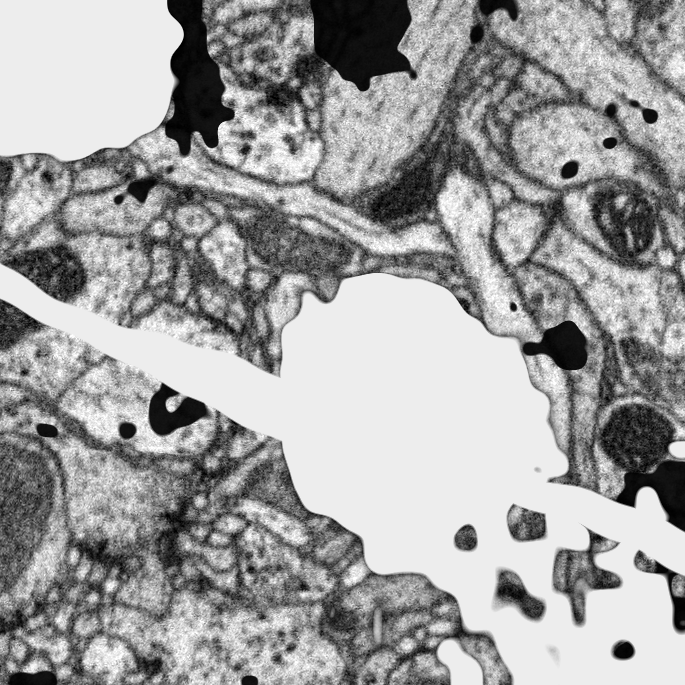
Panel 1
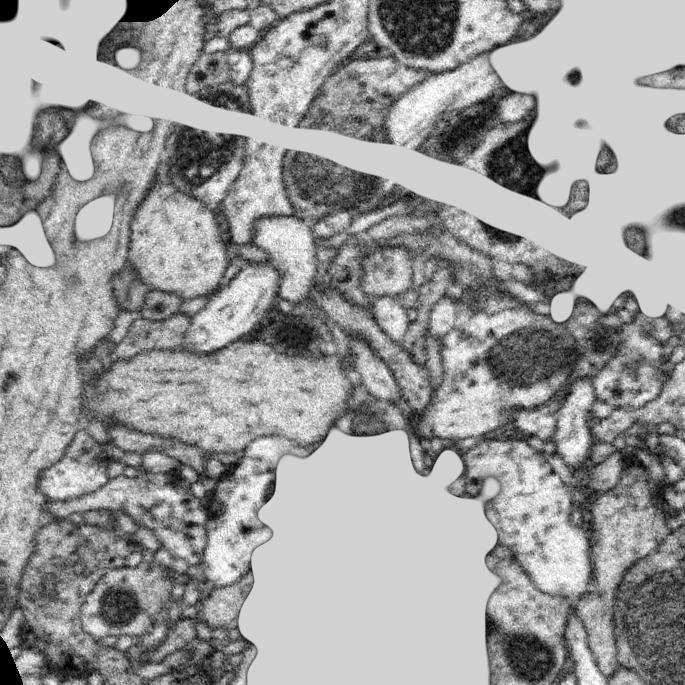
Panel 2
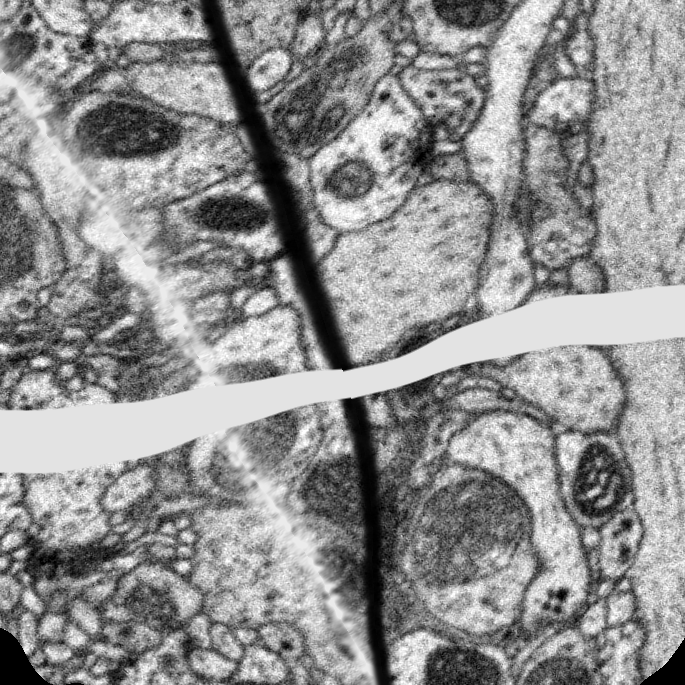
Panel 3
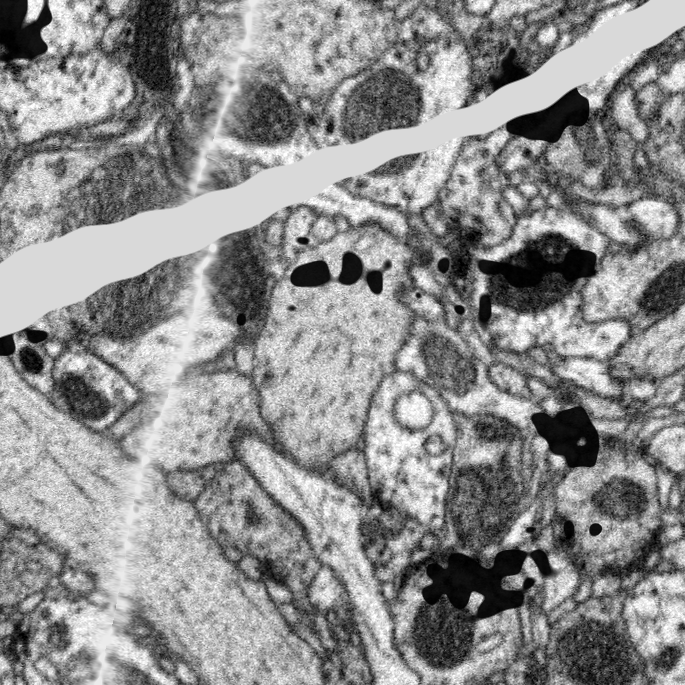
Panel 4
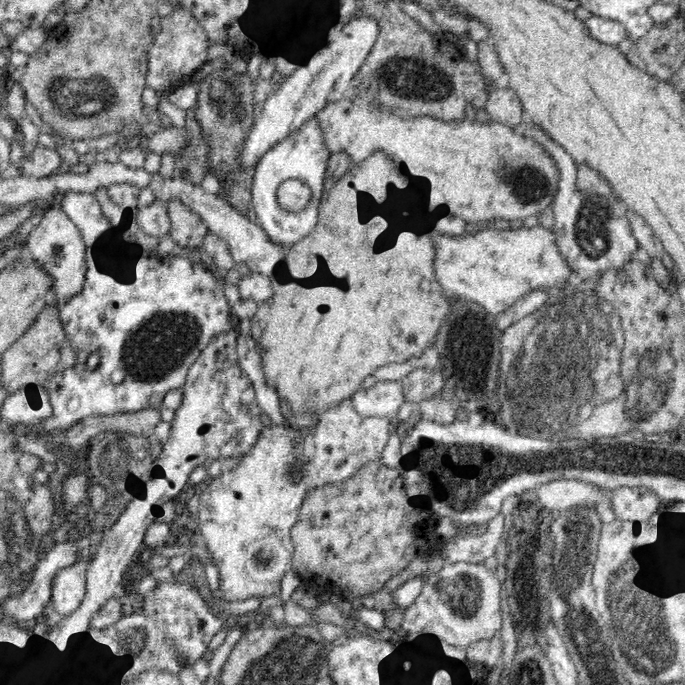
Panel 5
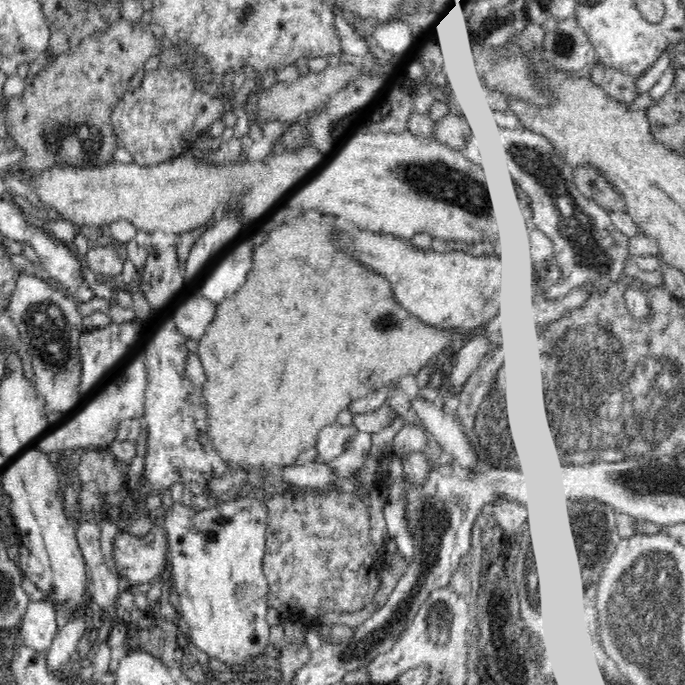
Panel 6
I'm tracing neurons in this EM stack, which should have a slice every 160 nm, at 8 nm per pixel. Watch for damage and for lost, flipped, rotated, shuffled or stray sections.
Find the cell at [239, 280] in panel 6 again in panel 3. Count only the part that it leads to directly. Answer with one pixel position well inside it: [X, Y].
[365, 172]

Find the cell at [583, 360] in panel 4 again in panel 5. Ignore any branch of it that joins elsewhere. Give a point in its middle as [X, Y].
[82, 209]

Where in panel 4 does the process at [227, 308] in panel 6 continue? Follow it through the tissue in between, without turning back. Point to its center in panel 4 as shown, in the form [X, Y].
[333, 314]

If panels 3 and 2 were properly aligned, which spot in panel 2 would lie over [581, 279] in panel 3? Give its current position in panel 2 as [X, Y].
[141, 314]

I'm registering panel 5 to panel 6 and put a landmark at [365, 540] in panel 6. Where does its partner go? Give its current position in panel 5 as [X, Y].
[392, 506]

